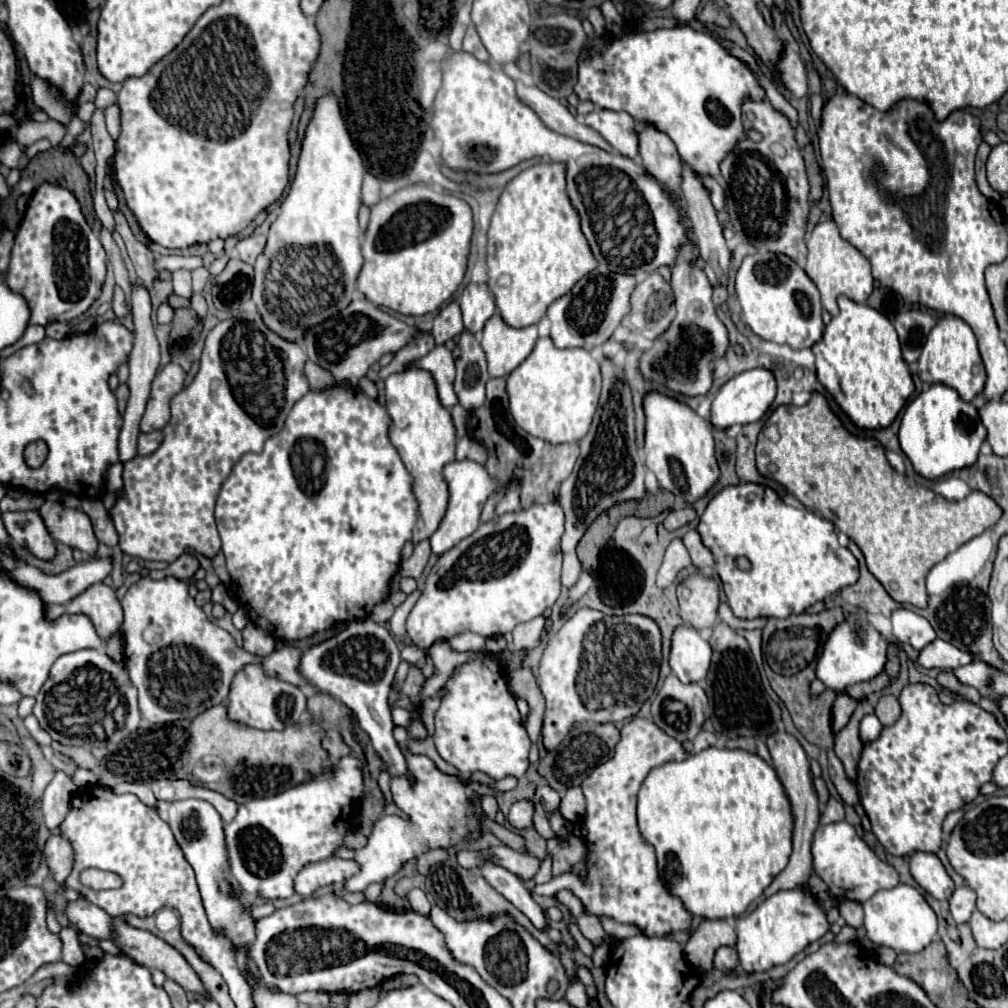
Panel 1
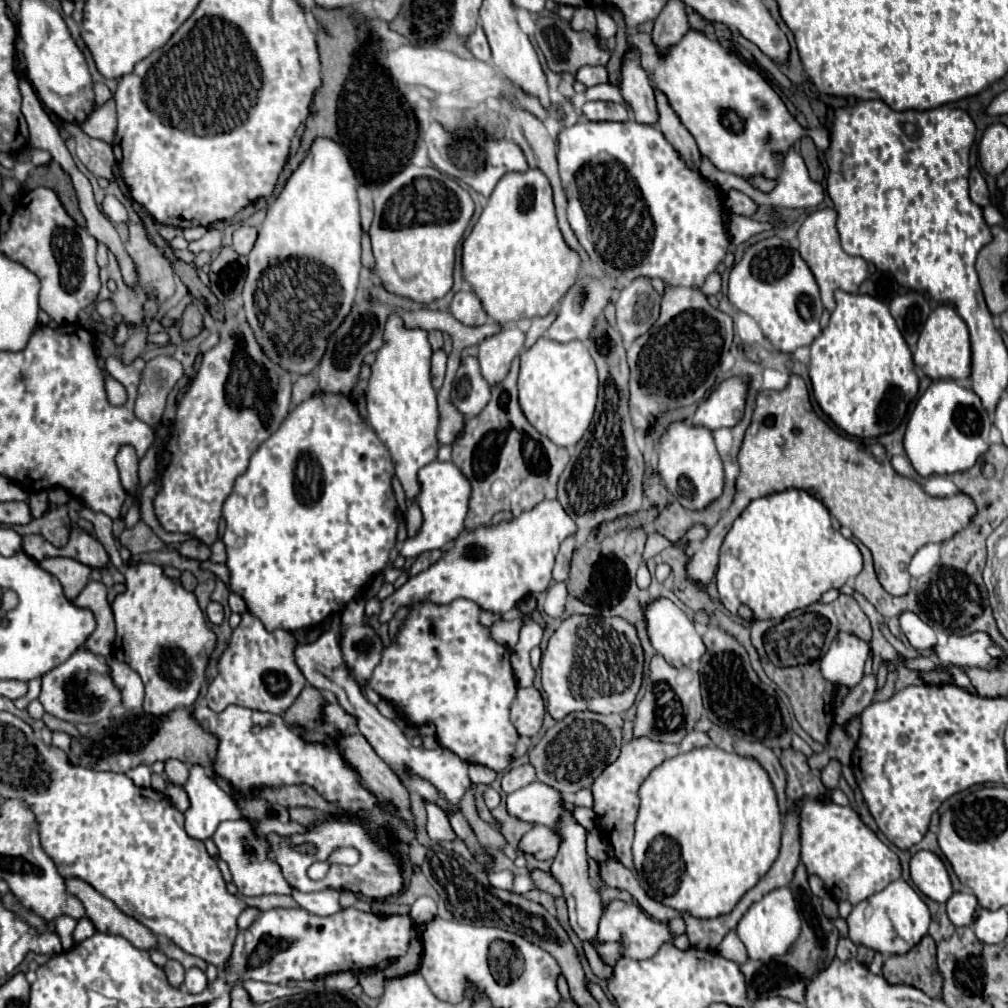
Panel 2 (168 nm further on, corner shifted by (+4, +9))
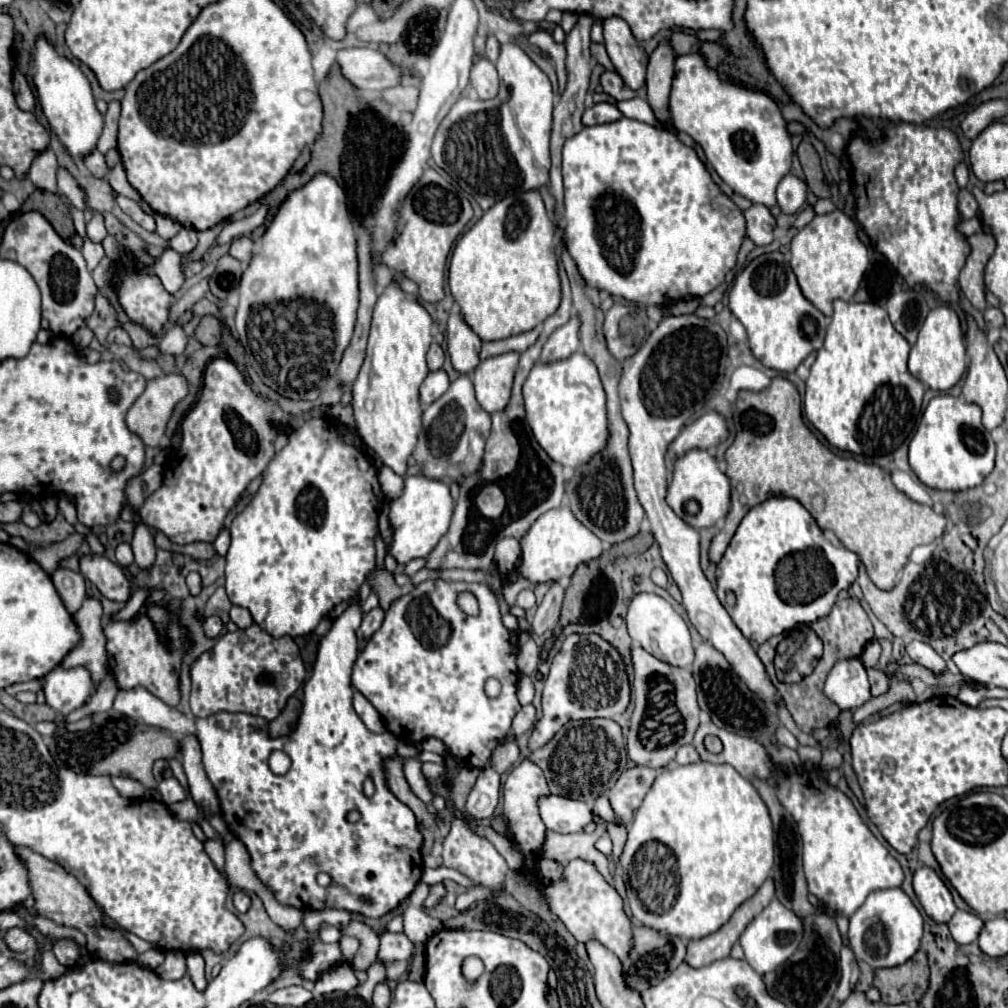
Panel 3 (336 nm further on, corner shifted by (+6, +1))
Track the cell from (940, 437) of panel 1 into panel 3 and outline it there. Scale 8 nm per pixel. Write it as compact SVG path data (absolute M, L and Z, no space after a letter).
M949 394L935 396L909 444L909 464L915 476L933 490L961 492L979 486L995 466L995 444L981 424L979 406Z

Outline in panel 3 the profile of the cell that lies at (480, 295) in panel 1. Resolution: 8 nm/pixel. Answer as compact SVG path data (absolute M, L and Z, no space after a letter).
M451 314L447 324L447 354L453 368L461 374L473 374L475 368L481 364L479 350L479 336L463 322L461 314Z

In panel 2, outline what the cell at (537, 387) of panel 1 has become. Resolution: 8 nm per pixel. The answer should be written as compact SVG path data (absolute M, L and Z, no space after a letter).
M541 336L531 348L519 354L519 406L543 436L557 446L575 446L589 428L597 404L597 370L589 350L579 340L567 344Z

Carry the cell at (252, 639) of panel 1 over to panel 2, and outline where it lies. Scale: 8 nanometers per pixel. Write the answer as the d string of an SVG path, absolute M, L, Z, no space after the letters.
M245 612L241 616L241 624L233 630L227 650L221 654L217 664L219 674L209 684L209 692L205 696L209 708L213 712L223 712L227 706L235 704L257 712L271 712L279 716L285 714L307 684L293 662L293 642L297 640L291 632L269 632L259 618Z

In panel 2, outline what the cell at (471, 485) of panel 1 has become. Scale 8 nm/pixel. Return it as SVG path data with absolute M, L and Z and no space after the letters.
M435 460L435 462L427 464L425 468L419 470L419 482L421 482L421 494L417 496L417 504L423 512L423 526L415 538L407 538L403 542L401 554L405 558L419 556L427 550L439 550L445 544L453 542L457 538L457 534L465 528L465 516L469 510L471 482L453 462Z

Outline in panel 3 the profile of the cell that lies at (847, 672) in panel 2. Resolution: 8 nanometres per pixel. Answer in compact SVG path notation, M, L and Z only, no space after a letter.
M841 660L825 682L825 696L841 710L855 710L871 698L871 686L861 660Z

